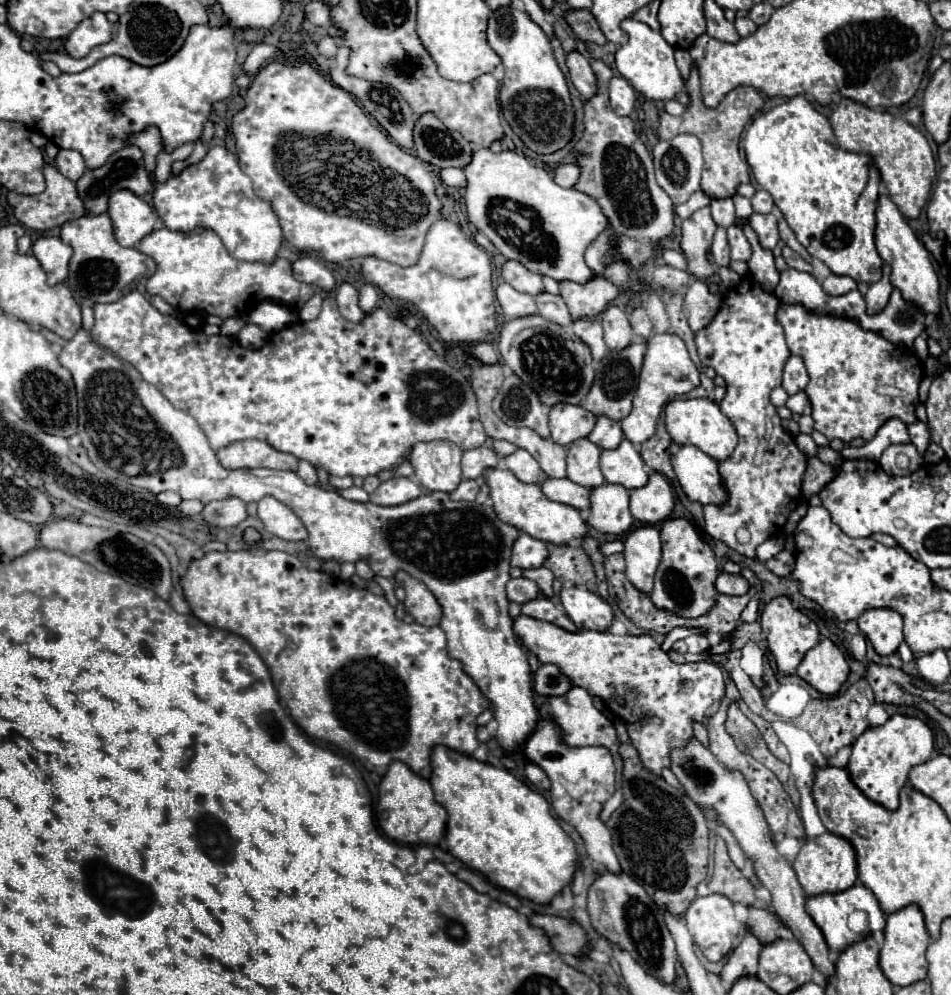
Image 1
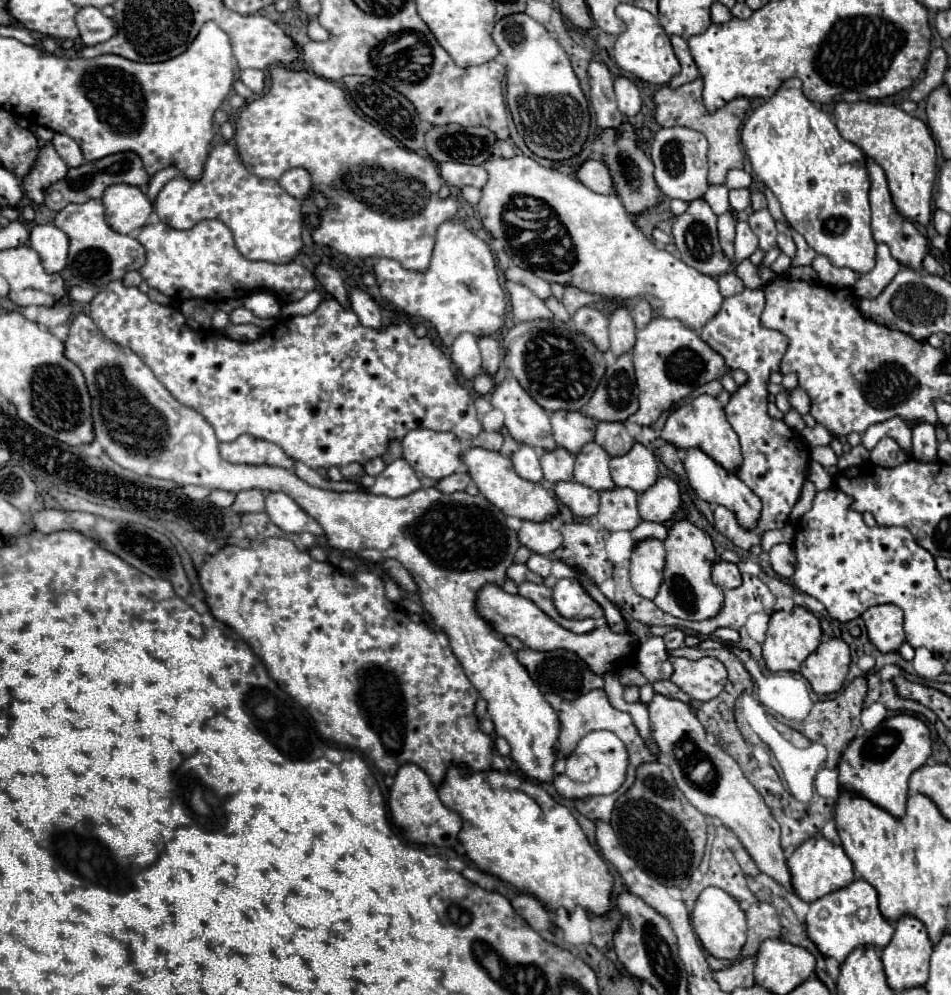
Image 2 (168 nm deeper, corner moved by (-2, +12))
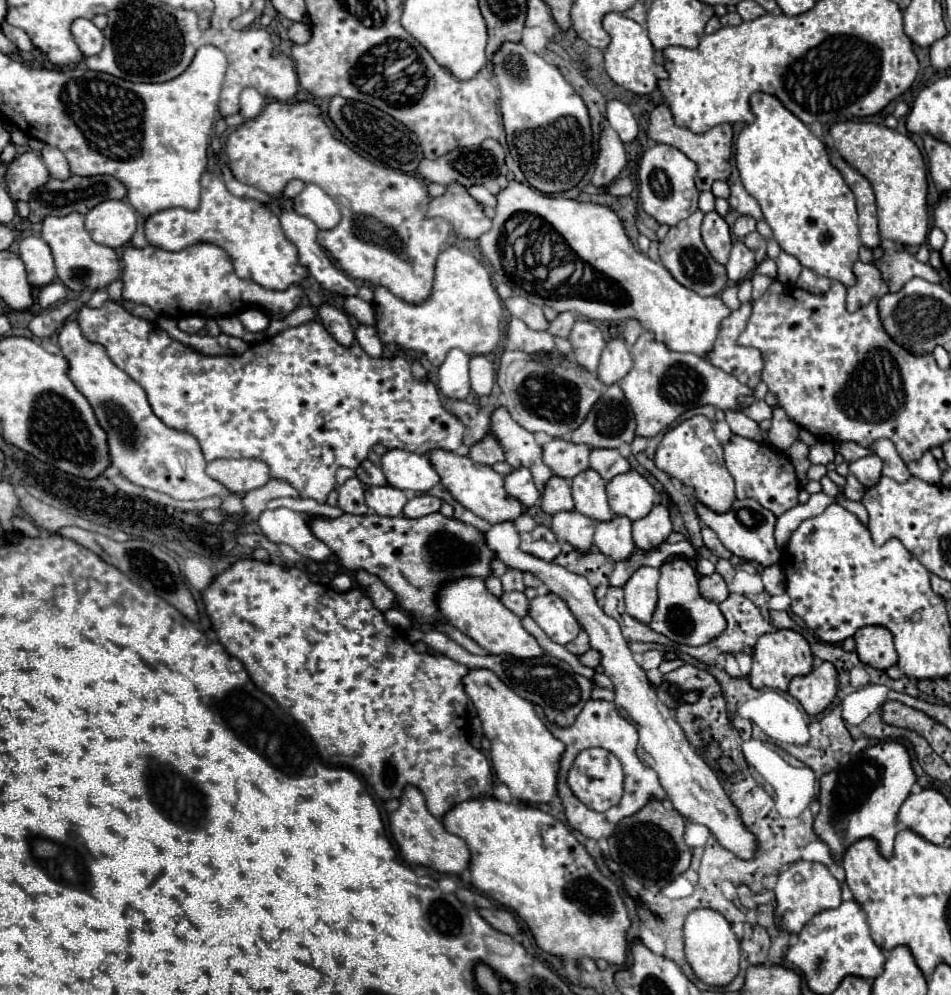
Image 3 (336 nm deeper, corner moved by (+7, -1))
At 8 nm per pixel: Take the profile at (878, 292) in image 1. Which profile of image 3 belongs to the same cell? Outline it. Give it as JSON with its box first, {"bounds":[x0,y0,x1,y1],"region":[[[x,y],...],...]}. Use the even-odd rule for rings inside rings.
{"bounds":[846,261,890,313],"region":[[[856,261],[854,273],[858,281],[854,287],[848,287],[848,297],[846,297],[846,307],[850,313],[856,311],[858,307],[868,305],[874,297],[882,297],[890,291],[888,281],[882,279],[882,273],[874,263]]]}

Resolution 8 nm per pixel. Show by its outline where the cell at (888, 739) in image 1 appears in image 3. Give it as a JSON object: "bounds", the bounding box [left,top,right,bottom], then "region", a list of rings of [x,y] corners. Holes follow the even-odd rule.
{"bounds":[814,741,916,863],"region":[[[880,741],[856,755],[846,755],[840,765],[820,779],[820,811],[814,821],[816,835],[830,847],[840,863],[844,849],[862,837],[878,841],[884,857],[892,855],[898,833],[898,809],[916,783],[908,749],[898,741]]]}

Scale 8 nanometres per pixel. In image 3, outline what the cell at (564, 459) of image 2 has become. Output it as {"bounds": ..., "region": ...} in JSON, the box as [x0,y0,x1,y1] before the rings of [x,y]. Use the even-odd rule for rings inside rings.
{"bounds":[540,475,574,515],"region":[[[552,475],[542,491],[542,501],[540,501],[542,511],[554,515],[558,511],[570,511],[574,509],[572,497],[570,497],[570,483],[558,475]]]}

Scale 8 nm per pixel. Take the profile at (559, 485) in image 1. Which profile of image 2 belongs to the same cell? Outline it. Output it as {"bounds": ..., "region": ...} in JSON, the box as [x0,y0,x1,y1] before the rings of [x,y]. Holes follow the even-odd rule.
{"bounds":[555,480,599,518],"region":[[[575,480],[559,482],[555,486],[555,494],[575,516],[591,518],[599,512],[599,494]]]}

